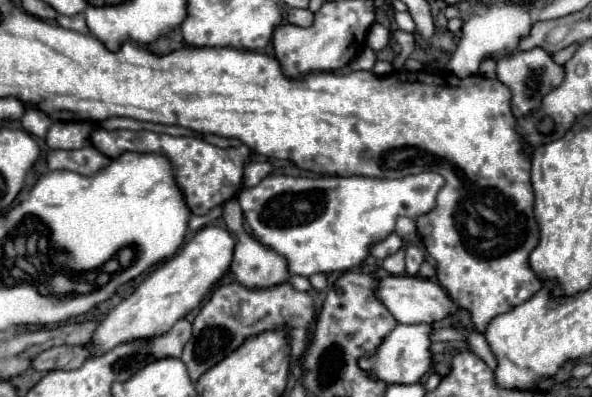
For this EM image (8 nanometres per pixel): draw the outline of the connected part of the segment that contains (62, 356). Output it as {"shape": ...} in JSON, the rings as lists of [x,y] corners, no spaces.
{"shape":[[[51,347],[31,359],[31,367],[37,371],[53,371],[53,369],[77,369],[85,363],[87,349],[85,347]]]}

